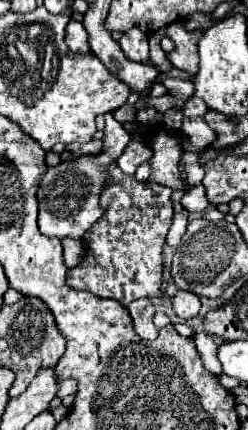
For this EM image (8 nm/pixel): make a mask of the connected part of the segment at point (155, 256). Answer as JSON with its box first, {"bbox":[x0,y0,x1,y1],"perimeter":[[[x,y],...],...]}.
{"bbox":[68,162,174,306],"perimeter":[[[116,162],[110,164],[106,188],[100,196],[104,214],[86,232],[84,258],[68,272],[68,284],[100,298],[114,298],[124,306],[136,298],[162,298],[162,248],[174,218],[170,194],[170,188],[150,180],[138,182],[134,176],[124,174]]]}

